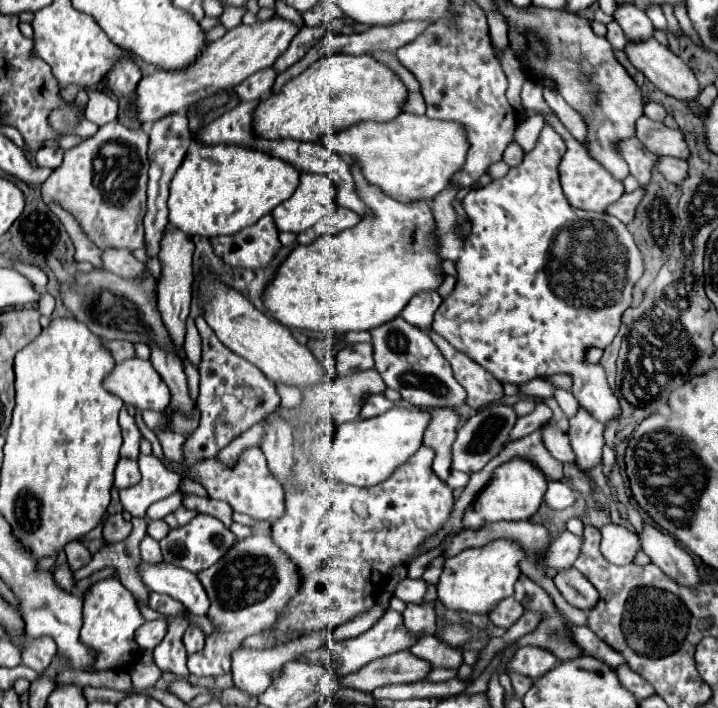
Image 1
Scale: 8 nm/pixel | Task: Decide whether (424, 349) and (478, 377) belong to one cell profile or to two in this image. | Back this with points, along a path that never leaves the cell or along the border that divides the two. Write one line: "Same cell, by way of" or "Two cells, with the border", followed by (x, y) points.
Two cells, with the border (429, 332), (430, 339), (440, 349), (448, 363), (450, 363), (458, 383), (466, 390), (467, 399), (465, 406)

